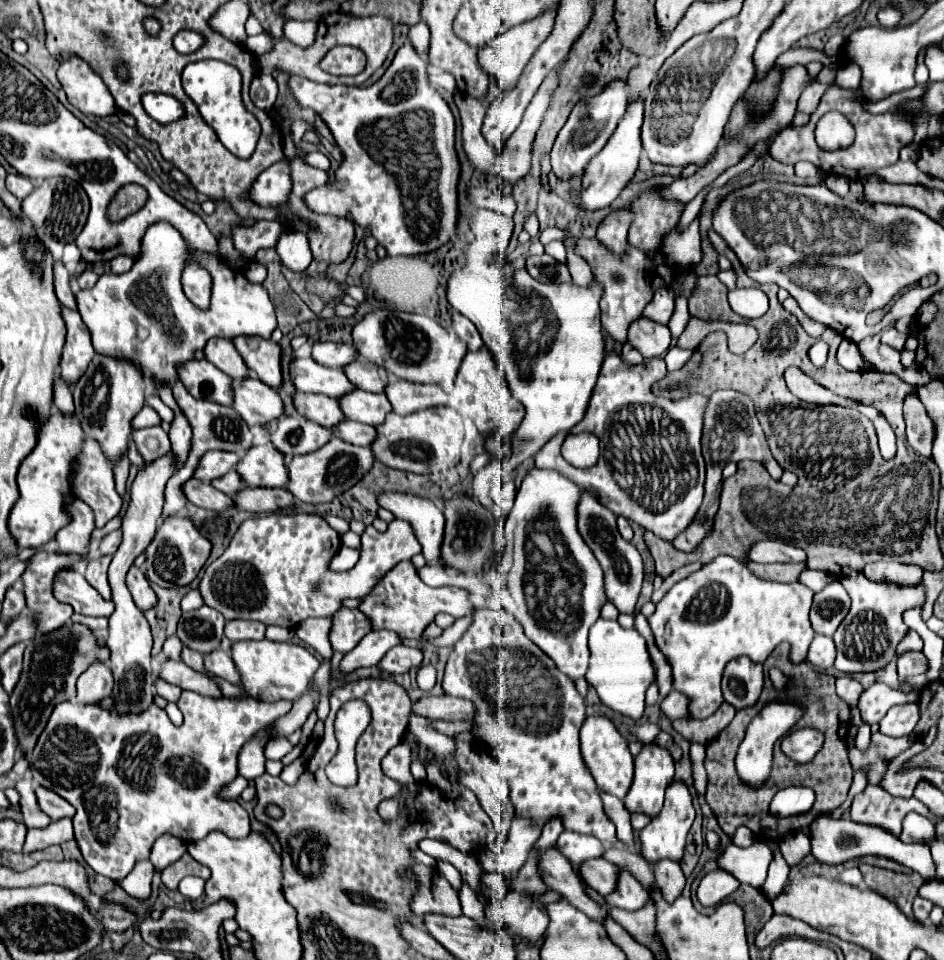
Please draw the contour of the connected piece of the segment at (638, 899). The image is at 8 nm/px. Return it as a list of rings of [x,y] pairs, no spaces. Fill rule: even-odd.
[[[620,867],[620,879],[618,879],[616,891],[608,893],[604,899],[612,907],[626,909],[626,911],[636,911],[636,909],[646,905],[648,893],[644,891],[644,887],[636,881],[636,877],[628,869]]]

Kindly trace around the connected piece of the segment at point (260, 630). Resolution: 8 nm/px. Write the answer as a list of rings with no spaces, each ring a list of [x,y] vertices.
[[[228,621],[226,623],[226,637],[236,643],[236,641],[260,641],[264,639],[264,623],[258,621]]]

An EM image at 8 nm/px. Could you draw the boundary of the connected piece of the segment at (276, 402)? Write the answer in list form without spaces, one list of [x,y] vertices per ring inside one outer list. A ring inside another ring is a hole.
[[[254,375],[232,381],[232,393],[232,407],[246,423],[266,425],[282,415],[282,401],[278,393]]]

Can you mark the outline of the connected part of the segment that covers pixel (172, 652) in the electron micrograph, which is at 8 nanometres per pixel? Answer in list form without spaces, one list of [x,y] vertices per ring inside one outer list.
[[[176,635],[168,637],[166,643],[164,643],[164,655],[166,655],[168,659],[180,661],[180,653],[182,653],[182,643],[180,643],[180,639],[178,639]]]

